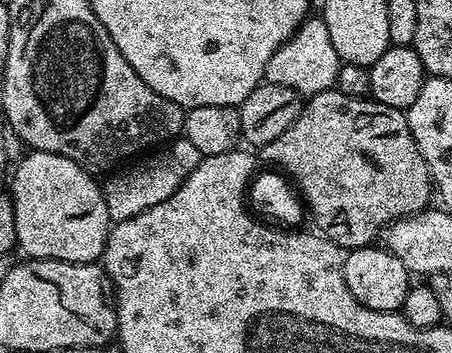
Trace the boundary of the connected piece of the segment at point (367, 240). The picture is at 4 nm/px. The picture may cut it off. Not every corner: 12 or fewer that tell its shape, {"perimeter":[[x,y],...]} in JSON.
{"perimeter":[[335,89],[262,155],[315,230],[375,244],[434,199],[407,114]]}

